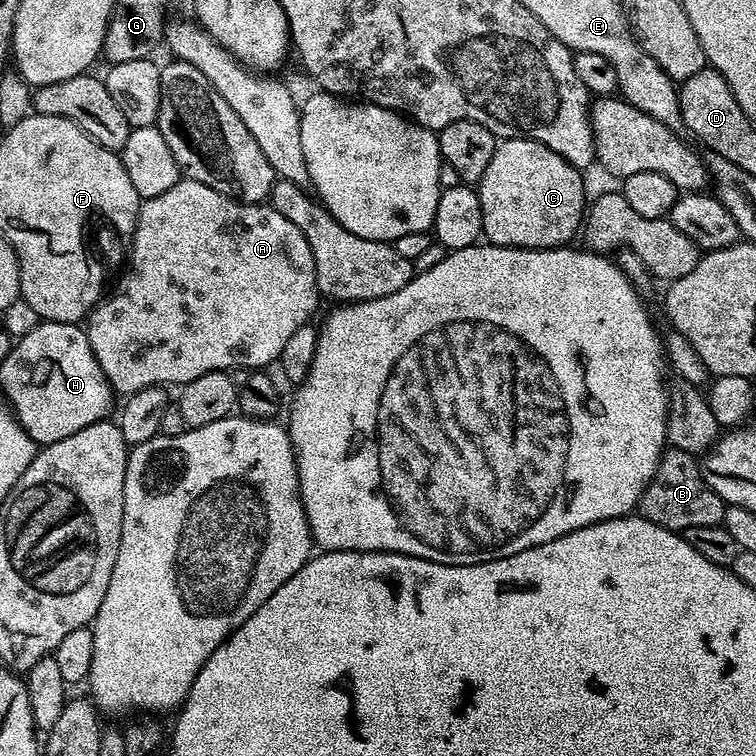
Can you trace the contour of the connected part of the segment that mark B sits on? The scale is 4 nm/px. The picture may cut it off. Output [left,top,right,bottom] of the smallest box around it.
[638,447,725,534]

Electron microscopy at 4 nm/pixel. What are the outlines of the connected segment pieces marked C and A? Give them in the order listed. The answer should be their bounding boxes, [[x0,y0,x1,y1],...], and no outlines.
[[478,140,586,248],[86,178,322,398]]

